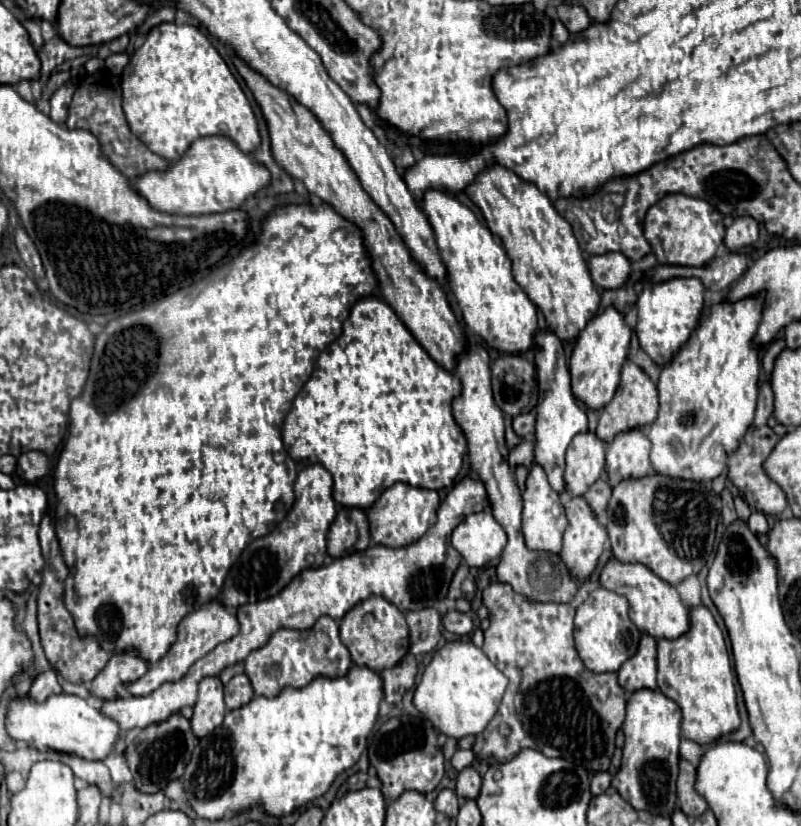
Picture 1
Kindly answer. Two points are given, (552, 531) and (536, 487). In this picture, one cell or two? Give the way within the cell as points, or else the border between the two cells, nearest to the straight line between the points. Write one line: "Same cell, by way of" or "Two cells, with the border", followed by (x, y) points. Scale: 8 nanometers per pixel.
Same cell, by way of (537, 510)

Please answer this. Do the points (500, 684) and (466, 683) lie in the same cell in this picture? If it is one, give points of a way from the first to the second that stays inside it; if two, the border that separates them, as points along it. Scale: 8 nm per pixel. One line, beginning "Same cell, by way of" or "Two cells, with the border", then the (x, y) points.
Same cell, by way of (501, 682)

